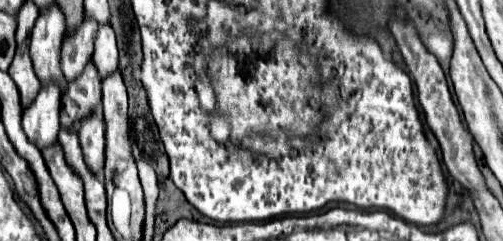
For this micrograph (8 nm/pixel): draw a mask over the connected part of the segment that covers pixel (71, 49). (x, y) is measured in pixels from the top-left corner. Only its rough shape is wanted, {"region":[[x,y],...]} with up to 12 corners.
{"region":[[91,19],[63,41],[61,67],[77,79],[93,59],[97,23]]}

